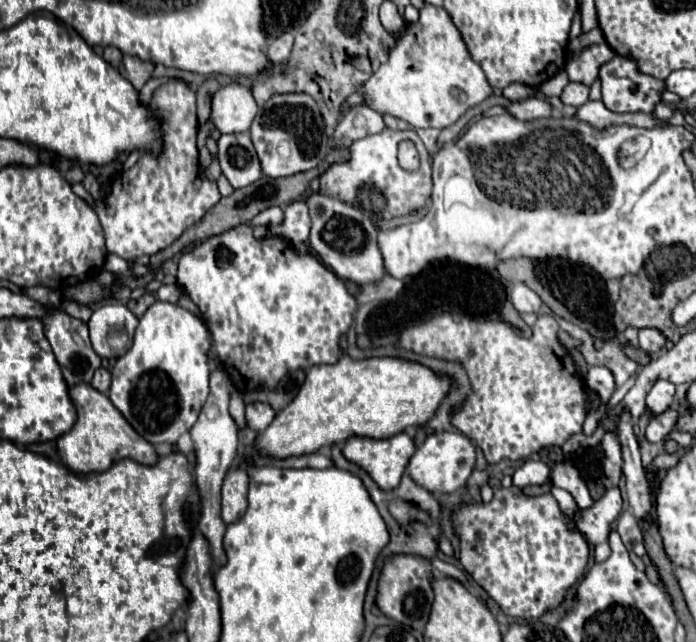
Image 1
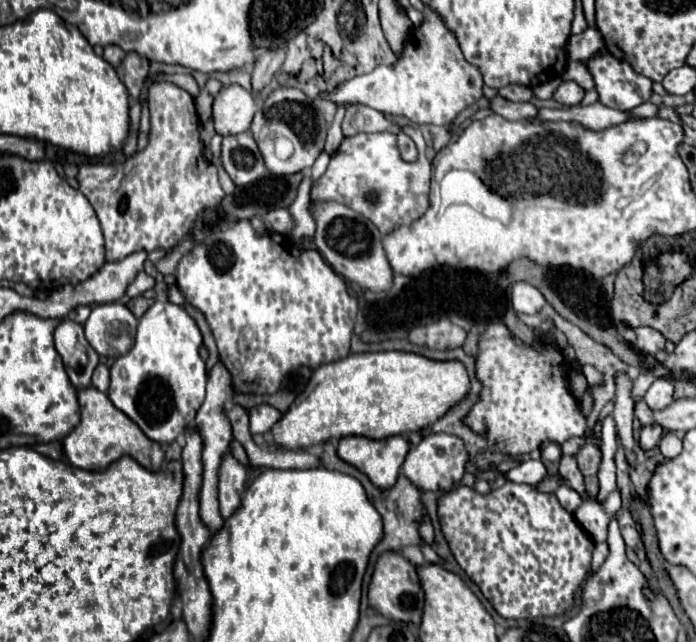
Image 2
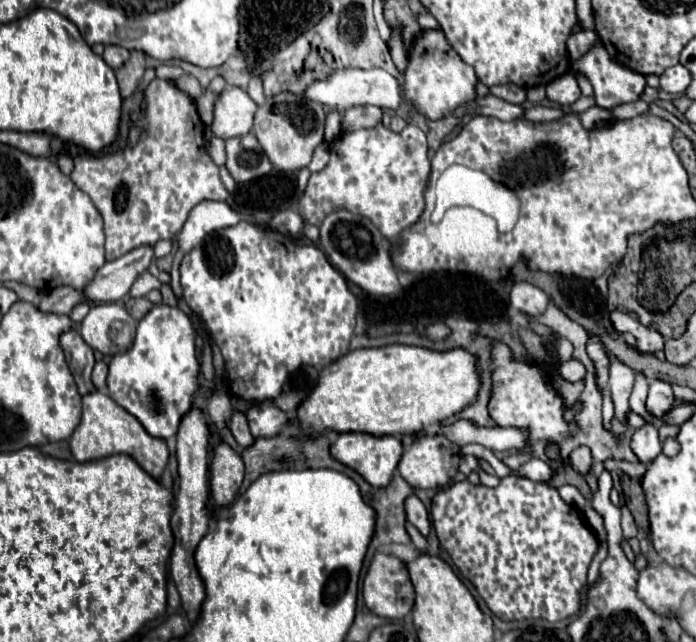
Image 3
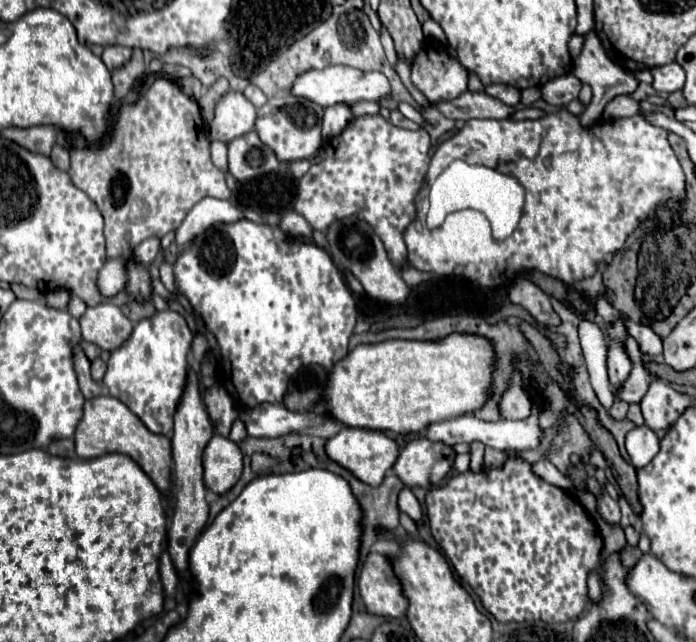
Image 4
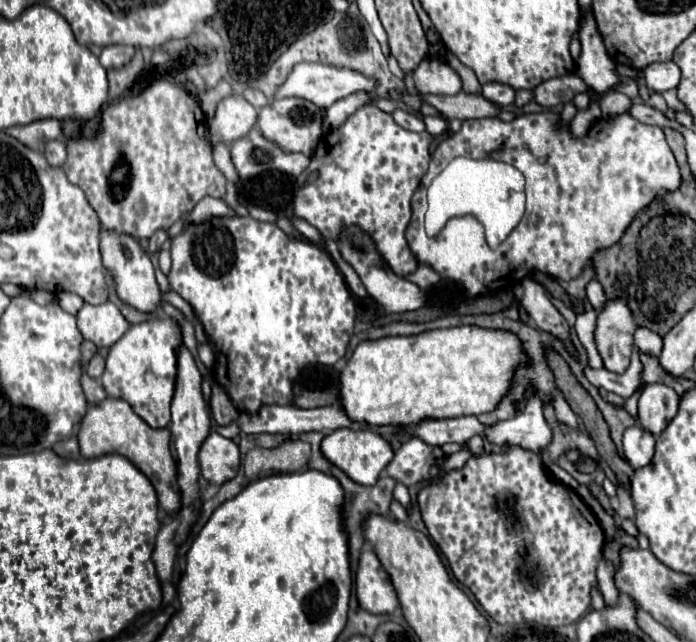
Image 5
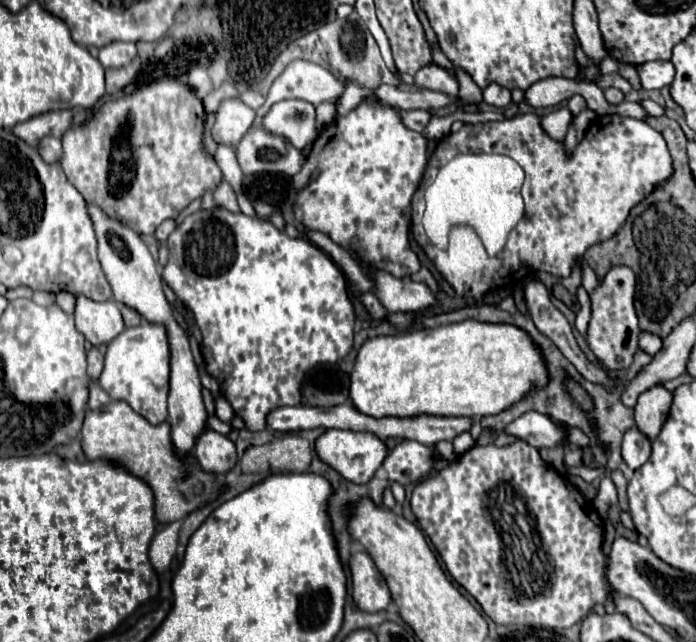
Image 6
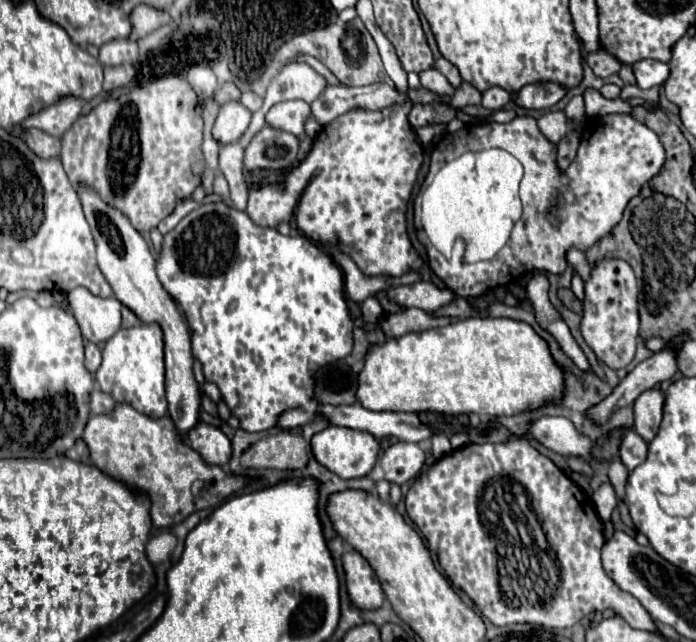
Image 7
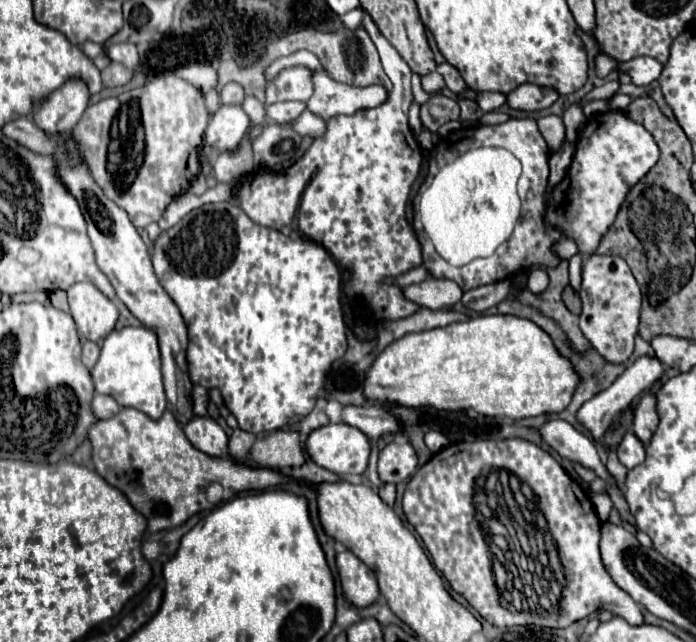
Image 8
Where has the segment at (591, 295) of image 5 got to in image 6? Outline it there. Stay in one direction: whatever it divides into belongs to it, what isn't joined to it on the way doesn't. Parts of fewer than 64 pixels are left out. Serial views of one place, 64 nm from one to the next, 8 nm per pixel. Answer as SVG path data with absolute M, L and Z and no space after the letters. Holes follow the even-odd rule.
M584 258L577 260L577 266L581 266L582 268L582 286L588 293L591 293L592 290L599 284L598 277L588 266Z

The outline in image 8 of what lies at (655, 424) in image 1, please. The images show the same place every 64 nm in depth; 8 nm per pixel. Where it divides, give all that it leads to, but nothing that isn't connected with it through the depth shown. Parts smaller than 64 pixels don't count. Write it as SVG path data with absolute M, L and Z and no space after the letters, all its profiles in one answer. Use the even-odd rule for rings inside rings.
M628 432L628 434L624 436L624 440L622 440L620 446L618 446L618 458L620 458L620 462L622 462L628 470L644 462L644 458L646 458L644 444L640 442L640 438L638 438L636 434Z

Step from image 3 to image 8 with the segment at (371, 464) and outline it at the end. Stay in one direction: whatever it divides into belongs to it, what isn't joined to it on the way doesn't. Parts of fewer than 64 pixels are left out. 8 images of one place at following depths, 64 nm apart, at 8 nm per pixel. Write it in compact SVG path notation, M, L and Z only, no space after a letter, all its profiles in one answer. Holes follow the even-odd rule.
M328 424L308 436L306 450L318 466L338 476L348 476L366 472L372 444L358 428L348 424Z

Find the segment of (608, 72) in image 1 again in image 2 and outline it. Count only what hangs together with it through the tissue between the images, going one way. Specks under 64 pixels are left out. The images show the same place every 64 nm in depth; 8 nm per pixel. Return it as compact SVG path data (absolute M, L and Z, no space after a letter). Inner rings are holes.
M602 54L590 58L588 66L594 76L600 102L604 106L618 110L634 110L636 106L650 102L652 80L636 74L628 62L622 62L612 54Z

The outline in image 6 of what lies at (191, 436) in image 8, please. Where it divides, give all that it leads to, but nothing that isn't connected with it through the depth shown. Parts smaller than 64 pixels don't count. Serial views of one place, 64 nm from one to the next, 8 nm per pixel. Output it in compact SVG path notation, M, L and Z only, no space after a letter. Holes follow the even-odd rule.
M206 428L206 432L198 436L194 446L194 458L204 472L214 476L228 474L238 460L234 442L210 428Z

